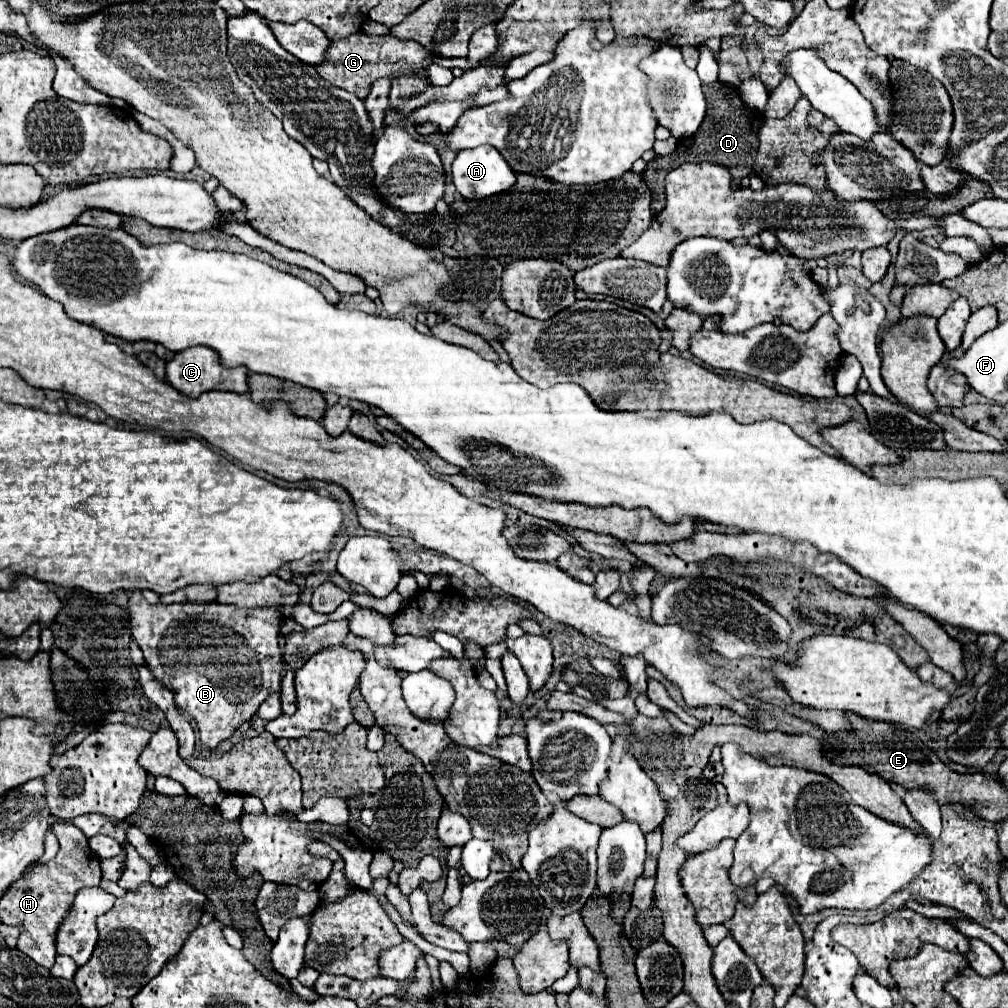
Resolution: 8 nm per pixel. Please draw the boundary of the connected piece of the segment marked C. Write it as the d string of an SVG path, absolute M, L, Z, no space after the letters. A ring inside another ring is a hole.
M193 346L183 352L177 352L171 362L167 362L167 374L165 380L179 390L181 394L189 398L199 398L207 390L227 390L227 392L237 392L237 394L247 394L249 384L247 384L247 368L225 368L217 354L207 348L207 346Z

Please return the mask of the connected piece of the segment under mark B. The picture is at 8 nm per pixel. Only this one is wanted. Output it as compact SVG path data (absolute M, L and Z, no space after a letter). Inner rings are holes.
M139 590L129 598L133 640L145 656L155 680L173 692L177 708L193 716L199 726L201 742L211 750L227 740L243 722L251 720L259 704L281 686L283 658L279 648L281 616L277 608L235 608L219 602L185 602L151 606Z

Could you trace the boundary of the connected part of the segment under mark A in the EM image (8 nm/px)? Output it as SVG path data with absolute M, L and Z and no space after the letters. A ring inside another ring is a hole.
M491 146L461 150L451 168L453 184L465 200L481 200L505 192L515 184L515 174Z

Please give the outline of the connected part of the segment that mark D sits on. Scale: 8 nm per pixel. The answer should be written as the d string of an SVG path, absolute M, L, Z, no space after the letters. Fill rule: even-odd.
M723 82L703 86L703 92L707 98L707 116L701 124L701 128L691 138L679 140L675 152L667 154L667 156L653 158L643 172L643 180L645 180L645 184L653 196L653 202L651 202L653 214L659 214L665 208L665 184L663 184L665 176L671 170L675 170L677 166L681 166L683 162L715 162L715 164L721 164L731 172L735 184L737 182L741 184L741 180L753 172L753 162L755 162L757 148L759 148L759 134L757 132L765 120L763 112L747 108L745 102L741 100L739 90L733 86L727 86Z

